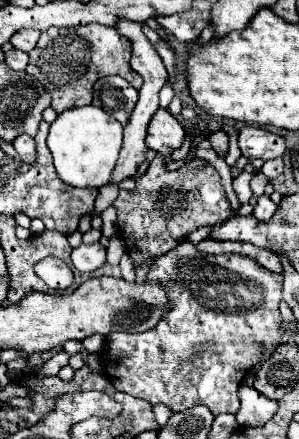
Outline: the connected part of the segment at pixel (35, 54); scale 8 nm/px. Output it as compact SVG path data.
M87 24L79 28L49 28L41 34L37 46L29 52L27 72L33 74L49 90L55 112L65 112L75 106L91 104L93 82L103 76L123 76L133 88L141 88L143 80L129 66L129 40L115 28L101 24Z

